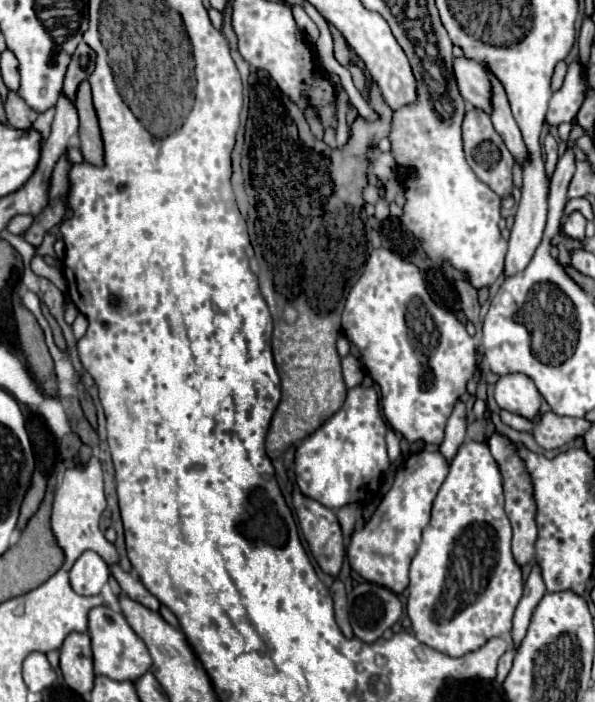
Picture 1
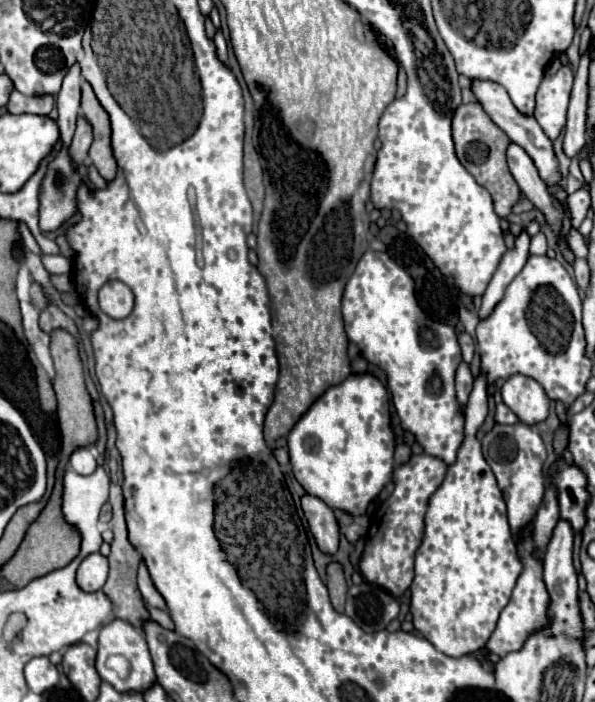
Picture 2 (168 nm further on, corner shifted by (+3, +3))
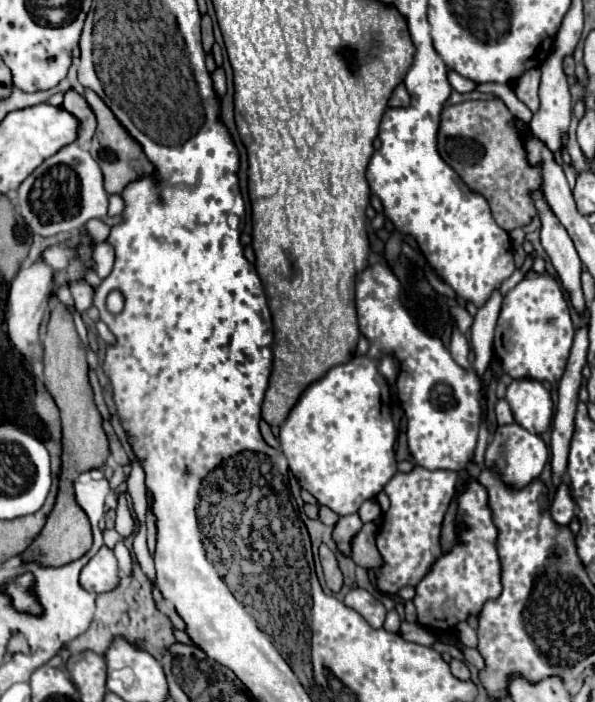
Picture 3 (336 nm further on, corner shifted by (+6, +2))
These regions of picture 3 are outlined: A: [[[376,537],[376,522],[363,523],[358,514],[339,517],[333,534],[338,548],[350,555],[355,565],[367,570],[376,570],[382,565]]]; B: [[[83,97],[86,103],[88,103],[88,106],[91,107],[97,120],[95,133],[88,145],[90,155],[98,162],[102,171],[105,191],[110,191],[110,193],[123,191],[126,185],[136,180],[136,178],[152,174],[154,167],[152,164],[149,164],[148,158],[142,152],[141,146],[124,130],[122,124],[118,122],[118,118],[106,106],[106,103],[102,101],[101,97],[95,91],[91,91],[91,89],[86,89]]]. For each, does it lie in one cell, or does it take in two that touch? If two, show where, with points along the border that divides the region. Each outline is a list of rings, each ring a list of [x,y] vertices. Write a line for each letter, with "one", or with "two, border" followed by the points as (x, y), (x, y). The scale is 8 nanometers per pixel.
A: two, border (363, 523), (349, 541), (350, 554)
B: one

